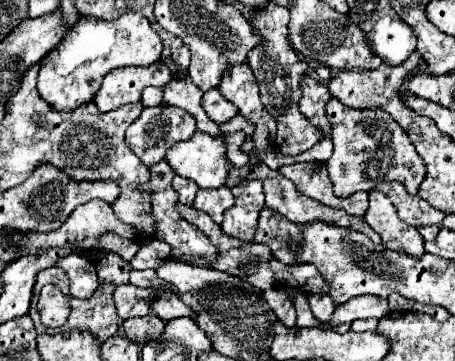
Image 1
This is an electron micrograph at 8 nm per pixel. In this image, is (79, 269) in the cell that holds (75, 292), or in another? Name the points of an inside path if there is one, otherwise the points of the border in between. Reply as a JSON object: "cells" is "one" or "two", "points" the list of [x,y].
{"cells":"one","points":[[78,281]]}

